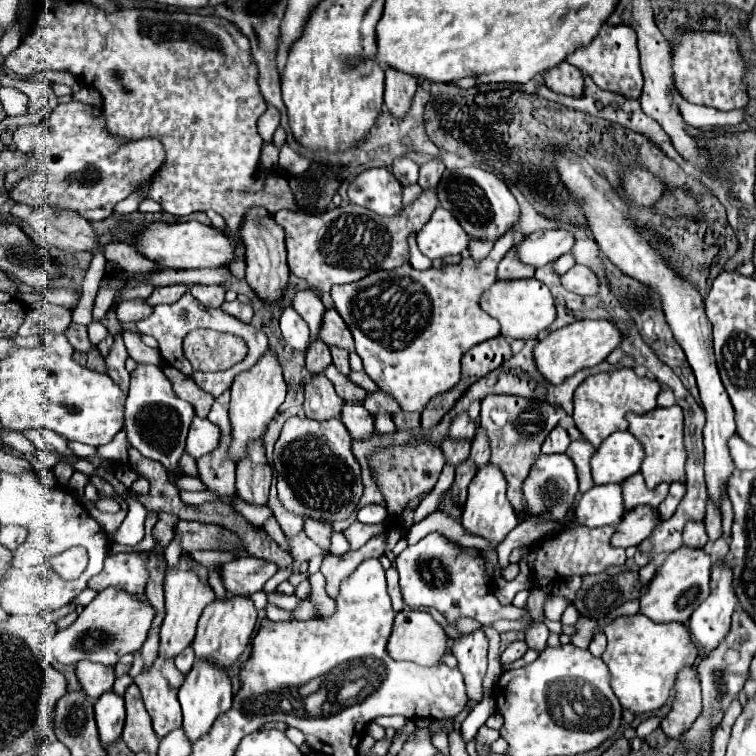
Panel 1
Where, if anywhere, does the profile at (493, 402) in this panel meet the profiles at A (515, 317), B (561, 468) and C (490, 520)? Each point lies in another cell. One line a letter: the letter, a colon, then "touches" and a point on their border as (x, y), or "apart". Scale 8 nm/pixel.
A: apart
B: touches (525, 481)
C: touches (506, 489)

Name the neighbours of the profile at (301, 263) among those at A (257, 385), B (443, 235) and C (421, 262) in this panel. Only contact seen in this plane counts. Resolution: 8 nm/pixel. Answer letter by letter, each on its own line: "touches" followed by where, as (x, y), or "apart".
A: apart
B: touches (426, 222)
C: touches (409, 247)

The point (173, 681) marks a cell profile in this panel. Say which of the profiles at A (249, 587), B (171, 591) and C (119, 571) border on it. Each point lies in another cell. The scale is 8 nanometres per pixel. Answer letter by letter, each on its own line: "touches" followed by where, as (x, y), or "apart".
A: apart
B: touches (165, 659)
C: apart

